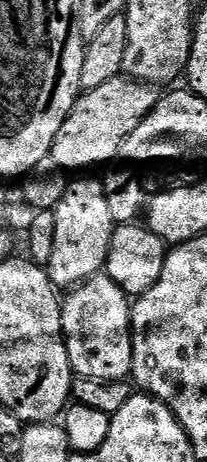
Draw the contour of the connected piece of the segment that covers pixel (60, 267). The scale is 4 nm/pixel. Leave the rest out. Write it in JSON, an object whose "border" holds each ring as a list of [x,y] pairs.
{"border":[[[92,176],[82,177],[85,177],[82,181],[70,180],[63,199],[52,210],[55,215],[55,251],[51,251],[47,272],[57,287],[76,287],[88,277],[100,274],[111,247],[115,222],[107,203],[105,186],[100,180],[92,181],[89,178]]]}

